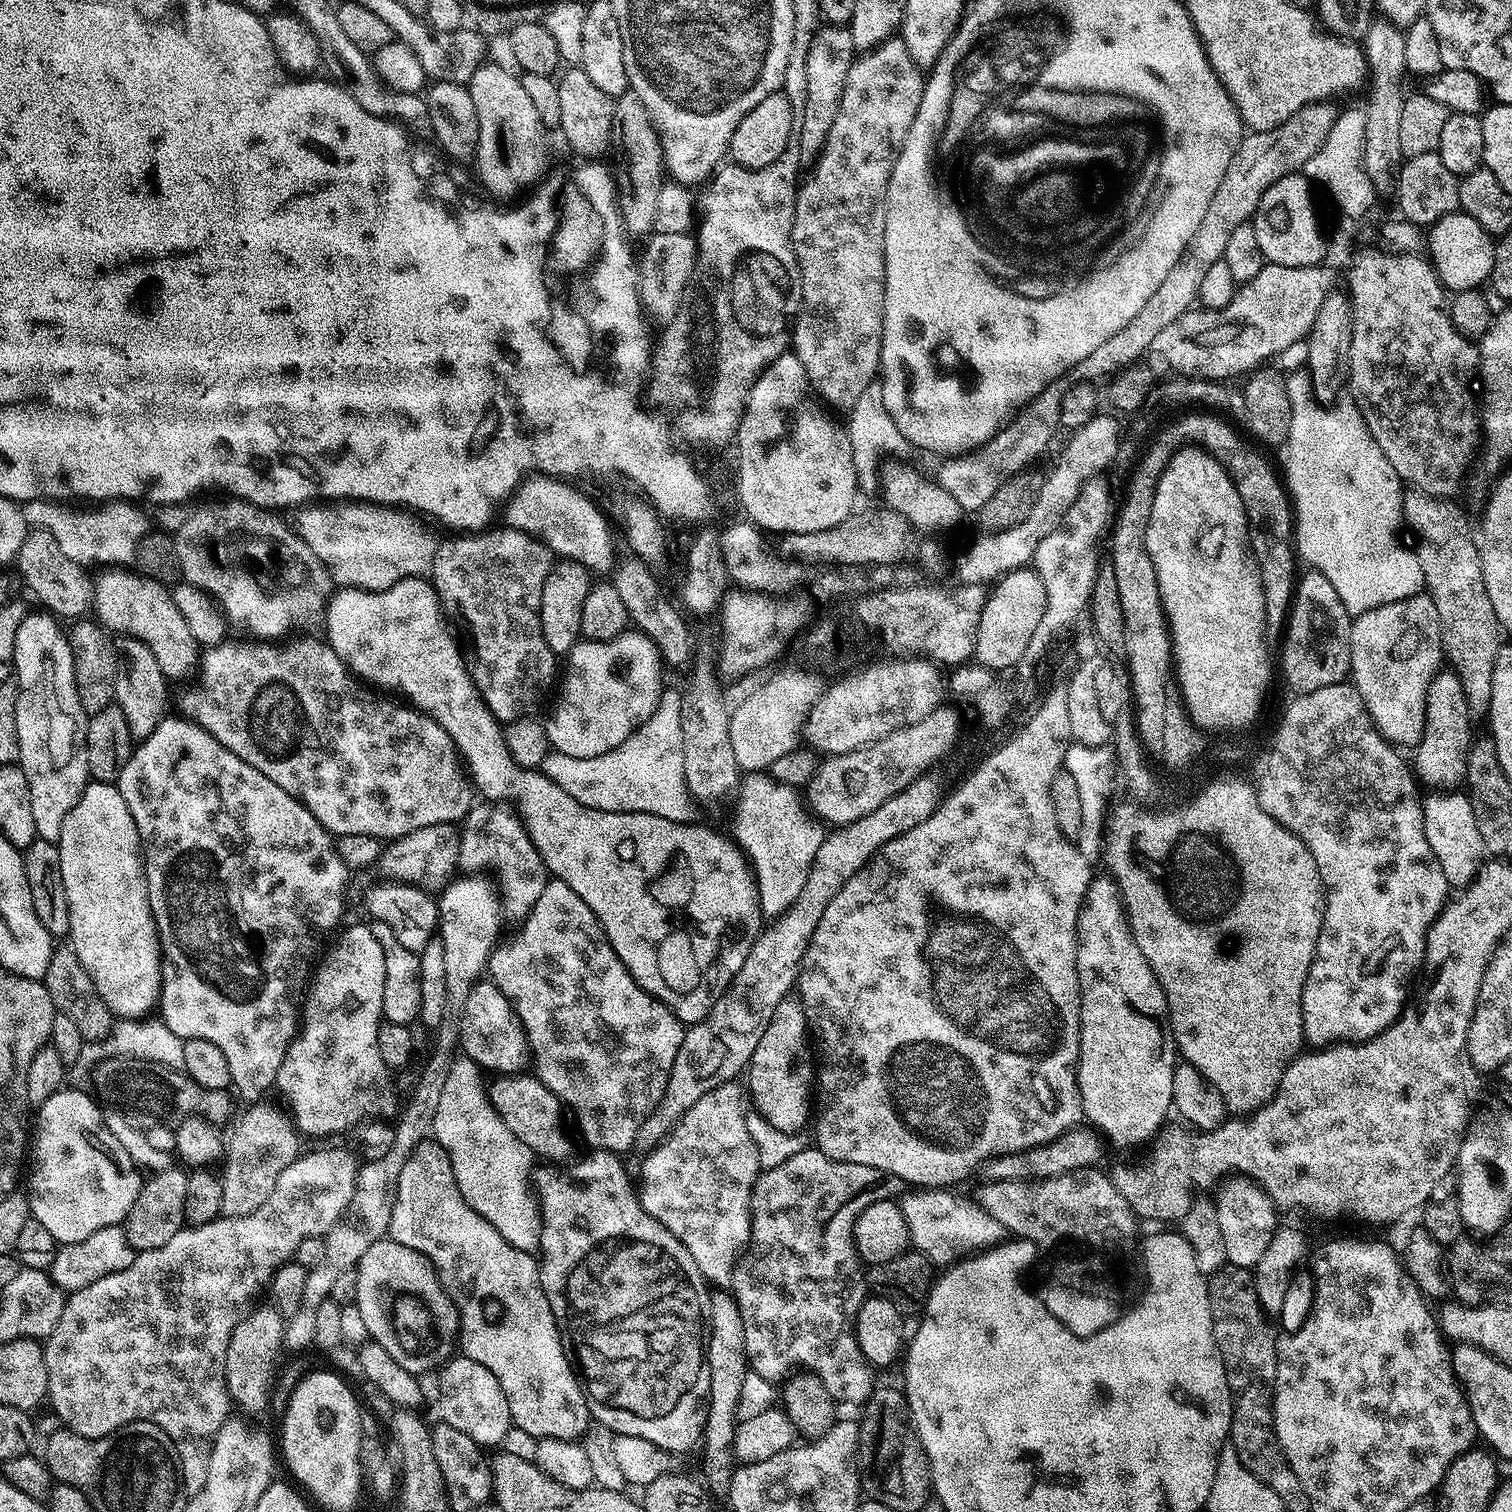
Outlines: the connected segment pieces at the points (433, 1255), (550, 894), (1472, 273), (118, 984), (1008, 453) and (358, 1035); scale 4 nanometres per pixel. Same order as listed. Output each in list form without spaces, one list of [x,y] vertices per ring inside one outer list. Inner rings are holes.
[[[435,1139],[423,1140],[410,1158],[406,1158],[406,1166],[402,1166],[402,1174],[398,1174],[398,1190],[388,1231],[391,1239],[402,1242],[402,1246],[410,1246],[410,1250],[418,1250],[435,1266],[442,1286],[460,1311],[459,1347],[463,1355],[486,1366],[486,1370],[498,1378],[498,1386],[506,1393],[506,1402],[510,1402],[513,1425],[539,1441],[579,1441],[590,1425],[588,1398],[584,1395],[577,1369],[567,1361],[564,1353],[554,1313],[539,1280],[537,1257],[518,1250],[518,1246],[510,1246],[510,1242],[506,1242],[506,1238],[502,1238],[502,1234],[498,1234],[498,1230],[462,1198],[454,1178],[454,1166],[450,1166],[450,1154],[446,1154]]]
[[[549,879],[546,890],[542,890],[538,902],[534,902],[519,924],[520,929],[508,941],[505,939],[492,949],[487,975],[502,990],[522,1022],[531,1063],[536,1063],[534,1075],[571,1115],[572,1112],[576,1115],[585,1142],[594,1143],[596,1136],[612,1140],[611,1151],[625,1154],[637,1147],[640,1127],[655,1111],[670,1082],[685,1025],[661,1000],[653,1000],[650,993],[634,982],[618,954],[614,954],[614,946],[610,946],[590,906],[566,882]]]
[[[1454,211],[1449,216],[1444,216],[1426,232],[1426,252],[1430,263],[1436,269],[1440,283],[1449,293],[1455,294],[1462,290],[1480,288],[1491,277],[1496,253],[1496,240],[1470,214]]]
[[[89,782],[82,798],[78,798],[78,806],[66,814],[58,843],[62,883],[66,885],[66,902],[70,902],[70,947],[113,1017],[147,1017],[160,997],[160,944],[148,901],[148,883],[144,881],[140,835],[119,787],[112,782]]]
[[[1045,390],[1036,399],[1024,405],[1003,428],[999,428],[993,436],[978,448],[962,452],[943,461],[937,470],[935,479],[940,487],[954,498],[954,502],[965,512],[979,513],[990,498],[994,498],[994,490],[1009,480],[1015,472],[1025,471],[1044,451],[1048,443],[1055,438],[1060,428],[1058,415],[1058,396],[1052,390]]]
[[[367,923],[346,928],[335,937],[336,945],[323,953],[311,973],[302,1004],[302,1019],[296,1037],[286,1050],[286,1058],[282,1058],[282,1066],[278,1066],[274,1085],[275,1091],[284,1095],[292,1111],[290,1120],[296,1132],[304,1138],[336,1136],[339,1132],[350,1131],[352,1127],[353,1131],[365,1122],[388,1122],[398,1112],[396,1088],[392,1085],[393,1073],[386,1062],[382,1062],[382,1053],[378,1051],[378,1030],[384,1020],[382,990],[386,986],[386,958],[382,958],[382,946],[378,946],[378,938],[374,938]]]

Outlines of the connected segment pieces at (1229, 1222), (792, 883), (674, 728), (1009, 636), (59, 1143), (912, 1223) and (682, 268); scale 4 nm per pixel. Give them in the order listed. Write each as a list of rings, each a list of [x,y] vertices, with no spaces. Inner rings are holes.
[[[1236,1178],[1232,1185],[1215,1201],[1218,1210],[1218,1226],[1222,1226],[1222,1239],[1226,1245],[1226,1258],[1233,1268],[1255,1269],[1257,1262],[1266,1254],[1278,1227],[1278,1209],[1263,1188]]]
[[[765,771],[749,772],[741,779],[739,800],[740,809],[736,812],[731,835],[748,857],[756,877],[761,917],[780,917],[790,910],[798,894],[802,894],[802,885],[806,882],[806,874],[810,874],[814,854],[818,854],[818,846],[824,841],[825,829],[808,824],[807,818],[800,813],[802,796],[797,789],[777,783]]]
[[[665,687],[660,695],[660,701],[657,708],[640,728],[632,732],[628,738],[621,745],[617,746],[614,751],[614,758],[599,758],[589,760],[575,760],[573,757],[567,757],[566,754],[560,752],[549,751],[546,758],[542,758],[539,771],[543,772],[546,778],[550,778],[550,782],[554,782],[558,786],[562,786],[562,790],[566,790],[566,794],[570,794],[570,798],[574,798],[578,802],[582,802],[584,808],[590,810],[602,810],[603,812],[641,812],[642,814],[658,814],[658,818],[670,818],[670,822],[678,822],[679,824],[687,824],[693,819],[692,808],[694,809],[694,801],[692,795],[688,793],[686,786],[686,766],[682,758],[682,698],[684,697],[683,691],[678,687],[670,688]]]
[[[1019,568],[1000,577],[991,585],[978,619],[975,663],[989,670],[1015,669],[1022,654],[1026,654],[1026,646],[1042,619],[1042,610],[1046,610],[1046,586],[1042,586],[1042,578],[1035,570]]]
[[[61,1090],[46,1098],[46,1102],[39,1105],[37,1112],[40,1113],[37,1116],[35,1113],[34,1135],[30,1140],[32,1173],[28,1176],[26,1187],[31,1219],[42,1222],[42,1226],[54,1234],[57,1245],[82,1242],[82,1238],[90,1238],[94,1230],[123,1225],[138,1198],[142,1183],[141,1169],[130,1160],[130,1156],[107,1129],[101,1105],[87,1091],[68,1091]]]
[[[922,1188],[906,1192],[899,1197],[898,1203],[906,1218],[908,1239],[911,1247],[931,1260],[933,1265],[955,1264],[957,1260],[1005,1239],[1002,1222],[998,1222],[998,1218],[994,1218],[973,1197],[971,1200],[968,1196],[959,1196],[956,1190],[948,1188]]]
[[[656,232],[652,241],[644,248],[638,260],[640,300],[651,317],[659,322],[667,322],[678,314],[680,305],[686,299],[693,275],[696,271],[696,253],[698,240],[695,235],[683,232],[682,234],[662,234]]]

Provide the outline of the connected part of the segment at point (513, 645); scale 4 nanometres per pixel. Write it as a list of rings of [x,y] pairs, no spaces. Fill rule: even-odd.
[[[505,527],[504,532],[496,532],[493,536],[484,536],[488,534],[478,534],[465,538],[456,538],[460,540],[450,540],[446,544],[441,543],[434,554],[434,562],[430,573],[430,583],[436,590],[436,599],[440,601],[440,607],[449,617],[461,616],[464,624],[468,627],[468,632],[472,635],[472,648],[476,651],[476,661],[471,661],[470,675],[472,683],[476,687],[484,705],[492,712],[493,718],[501,722],[509,720],[522,720],[533,715],[532,712],[540,704],[540,699],[544,696],[544,691],[552,684],[552,679],[556,676],[556,660],[557,653],[550,650],[550,646],[546,646],[546,638],[542,634],[542,626],[540,625],[540,599],[542,598],[542,586],[546,586],[546,574],[550,574],[554,563],[554,557],[548,548],[539,540],[535,540],[533,536],[528,536],[524,532],[518,532],[514,528]]]

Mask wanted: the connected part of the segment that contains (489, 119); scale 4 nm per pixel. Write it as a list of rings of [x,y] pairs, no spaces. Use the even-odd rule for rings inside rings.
[[[481,63],[480,68],[468,79],[467,86],[470,98],[474,98],[474,110],[478,114],[478,146],[474,157],[476,172],[480,180],[498,196],[508,196],[516,191],[520,184],[528,184],[536,179],[544,170],[548,160],[548,148],[544,145],[546,129],[542,118],[538,118],[538,110],[522,87],[519,75],[515,71],[507,72],[500,64]]]

